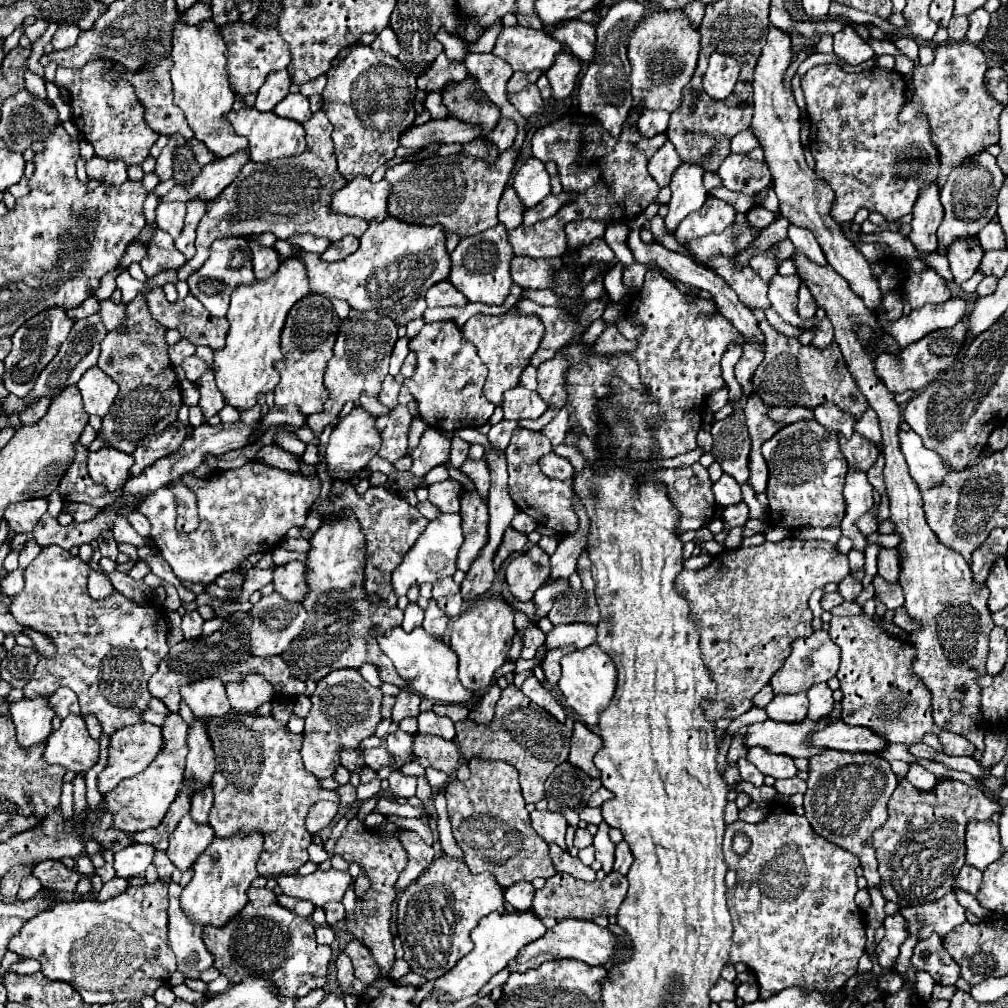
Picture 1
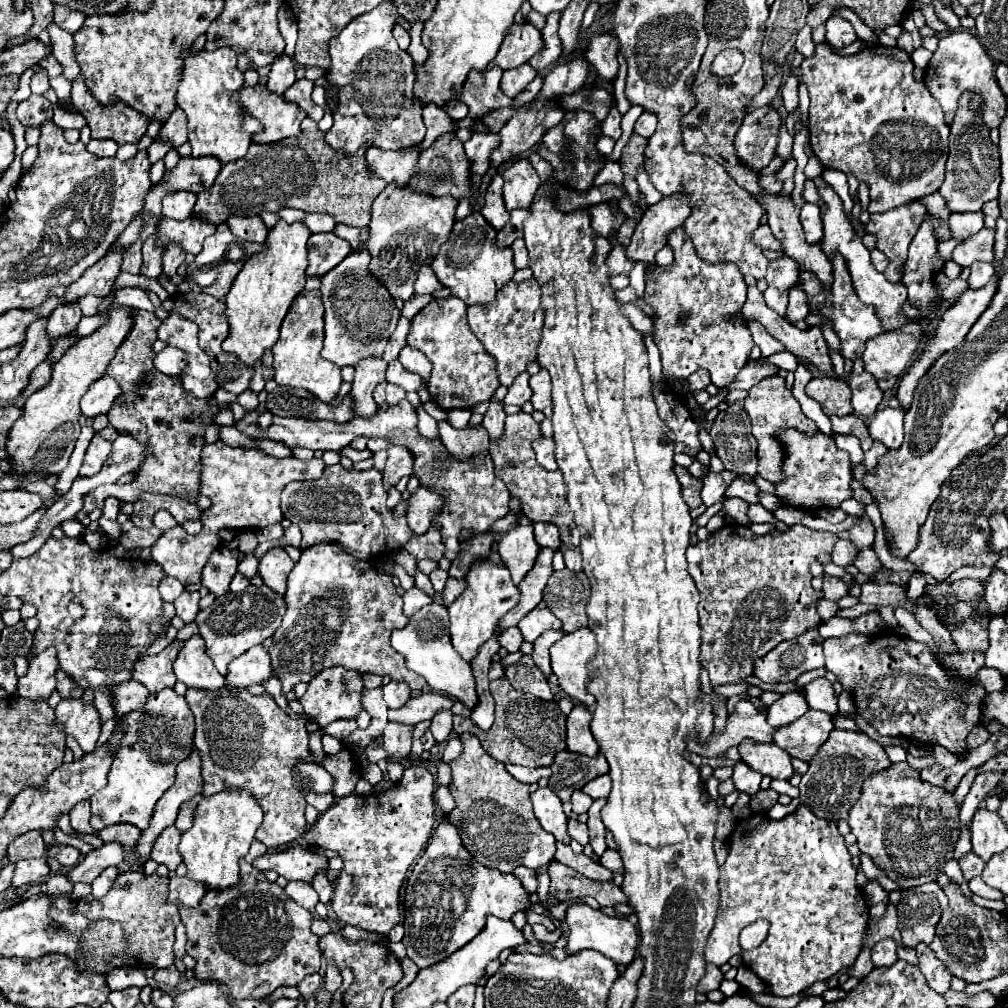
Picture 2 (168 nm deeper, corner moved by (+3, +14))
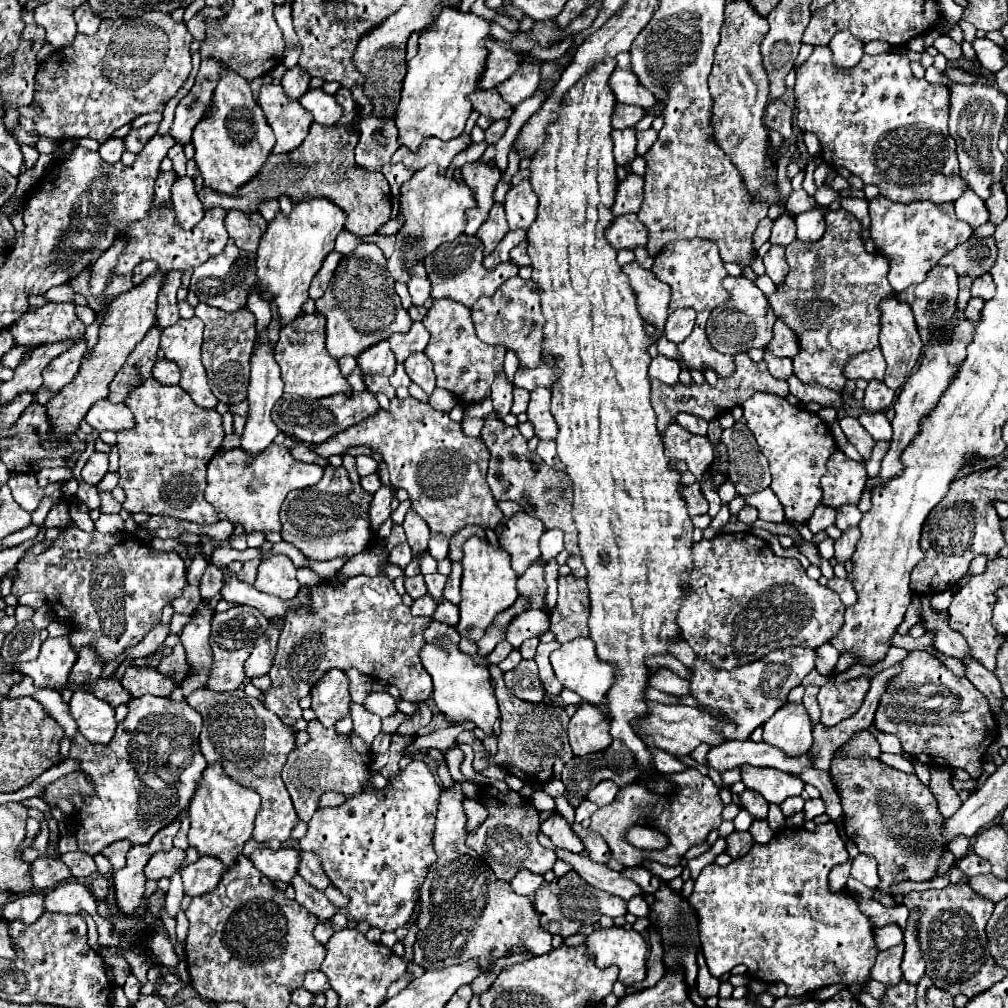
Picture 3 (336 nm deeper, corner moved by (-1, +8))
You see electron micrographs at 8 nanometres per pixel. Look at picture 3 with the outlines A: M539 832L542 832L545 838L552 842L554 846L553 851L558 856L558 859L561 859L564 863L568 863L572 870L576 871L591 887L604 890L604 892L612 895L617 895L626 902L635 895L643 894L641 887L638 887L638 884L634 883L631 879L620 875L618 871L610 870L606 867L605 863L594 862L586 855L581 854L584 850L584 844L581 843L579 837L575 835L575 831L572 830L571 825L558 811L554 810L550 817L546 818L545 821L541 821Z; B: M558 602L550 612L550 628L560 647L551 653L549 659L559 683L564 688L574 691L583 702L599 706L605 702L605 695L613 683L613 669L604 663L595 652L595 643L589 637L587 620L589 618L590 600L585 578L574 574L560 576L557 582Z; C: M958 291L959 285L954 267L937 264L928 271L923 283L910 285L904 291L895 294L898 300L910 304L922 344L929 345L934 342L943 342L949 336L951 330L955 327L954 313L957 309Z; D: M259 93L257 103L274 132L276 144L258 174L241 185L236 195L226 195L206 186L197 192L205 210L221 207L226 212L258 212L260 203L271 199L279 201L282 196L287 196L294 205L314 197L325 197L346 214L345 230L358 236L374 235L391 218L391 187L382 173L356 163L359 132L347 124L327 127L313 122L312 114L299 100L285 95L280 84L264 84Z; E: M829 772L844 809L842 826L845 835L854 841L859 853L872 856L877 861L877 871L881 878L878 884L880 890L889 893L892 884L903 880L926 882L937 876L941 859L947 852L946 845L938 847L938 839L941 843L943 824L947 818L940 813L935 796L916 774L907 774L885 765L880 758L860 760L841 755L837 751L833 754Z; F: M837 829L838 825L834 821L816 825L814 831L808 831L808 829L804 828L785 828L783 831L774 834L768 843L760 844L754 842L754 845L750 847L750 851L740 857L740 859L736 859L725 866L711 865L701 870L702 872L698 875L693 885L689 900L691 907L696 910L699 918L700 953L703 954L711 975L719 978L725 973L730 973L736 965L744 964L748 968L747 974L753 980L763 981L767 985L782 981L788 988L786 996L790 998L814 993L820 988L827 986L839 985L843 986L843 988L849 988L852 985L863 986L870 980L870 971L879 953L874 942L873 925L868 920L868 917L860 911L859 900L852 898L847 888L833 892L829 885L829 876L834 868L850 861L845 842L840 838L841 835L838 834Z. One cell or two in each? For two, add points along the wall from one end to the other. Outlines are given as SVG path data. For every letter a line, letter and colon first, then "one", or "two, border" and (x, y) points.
A: two, border (554, 847), (558, 846), (571, 852), (580, 853)
B: two, border (588, 636), (576, 636), (561, 644)
C: one
D: two, border (313, 122), (298, 146), (284, 152), (272, 152)
E: one
F: one

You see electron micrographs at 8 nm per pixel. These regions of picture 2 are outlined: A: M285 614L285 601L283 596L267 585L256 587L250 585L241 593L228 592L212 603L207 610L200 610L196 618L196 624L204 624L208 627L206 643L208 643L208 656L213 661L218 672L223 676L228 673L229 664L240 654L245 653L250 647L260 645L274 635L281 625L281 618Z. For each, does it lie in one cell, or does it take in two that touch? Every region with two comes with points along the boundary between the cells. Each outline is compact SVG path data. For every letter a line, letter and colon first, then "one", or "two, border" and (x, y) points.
A: one

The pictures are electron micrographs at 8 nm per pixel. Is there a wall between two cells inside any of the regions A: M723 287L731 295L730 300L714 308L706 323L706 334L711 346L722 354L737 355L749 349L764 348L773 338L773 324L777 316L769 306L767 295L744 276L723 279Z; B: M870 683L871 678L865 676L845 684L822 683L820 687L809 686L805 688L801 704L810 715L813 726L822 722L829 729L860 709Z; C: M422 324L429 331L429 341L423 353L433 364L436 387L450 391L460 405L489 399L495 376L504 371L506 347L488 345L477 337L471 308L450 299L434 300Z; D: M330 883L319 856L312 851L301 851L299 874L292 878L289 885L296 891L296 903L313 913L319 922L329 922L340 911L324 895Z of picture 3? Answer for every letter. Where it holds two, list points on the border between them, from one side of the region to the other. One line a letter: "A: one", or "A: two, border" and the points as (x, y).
A: one
B: two, border (819, 687), (816, 702), (820, 710), (819, 719), (821, 721)
C: one
D: two, border (299, 873), (308, 883), (323, 891)

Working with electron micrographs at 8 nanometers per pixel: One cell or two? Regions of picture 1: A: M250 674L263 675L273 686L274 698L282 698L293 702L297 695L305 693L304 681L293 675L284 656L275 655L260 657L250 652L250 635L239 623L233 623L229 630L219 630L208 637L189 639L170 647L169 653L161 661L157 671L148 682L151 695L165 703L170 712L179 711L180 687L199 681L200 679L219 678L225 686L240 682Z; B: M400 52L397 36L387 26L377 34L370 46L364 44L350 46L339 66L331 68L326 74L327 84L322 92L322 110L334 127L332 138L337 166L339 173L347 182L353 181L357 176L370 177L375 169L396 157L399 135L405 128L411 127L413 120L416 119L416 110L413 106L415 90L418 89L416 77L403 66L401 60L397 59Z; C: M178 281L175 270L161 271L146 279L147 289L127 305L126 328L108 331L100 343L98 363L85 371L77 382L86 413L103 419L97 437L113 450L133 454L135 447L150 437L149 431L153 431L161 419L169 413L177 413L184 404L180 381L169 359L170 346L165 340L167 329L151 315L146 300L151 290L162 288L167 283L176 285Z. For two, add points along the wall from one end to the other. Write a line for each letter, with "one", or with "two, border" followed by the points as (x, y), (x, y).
A: one
B: two, border (370, 45), (374, 50), (383, 50), (396, 57)
C: two, border (96, 365), (104, 370), (118, 386), (117, 394), (102, 418)

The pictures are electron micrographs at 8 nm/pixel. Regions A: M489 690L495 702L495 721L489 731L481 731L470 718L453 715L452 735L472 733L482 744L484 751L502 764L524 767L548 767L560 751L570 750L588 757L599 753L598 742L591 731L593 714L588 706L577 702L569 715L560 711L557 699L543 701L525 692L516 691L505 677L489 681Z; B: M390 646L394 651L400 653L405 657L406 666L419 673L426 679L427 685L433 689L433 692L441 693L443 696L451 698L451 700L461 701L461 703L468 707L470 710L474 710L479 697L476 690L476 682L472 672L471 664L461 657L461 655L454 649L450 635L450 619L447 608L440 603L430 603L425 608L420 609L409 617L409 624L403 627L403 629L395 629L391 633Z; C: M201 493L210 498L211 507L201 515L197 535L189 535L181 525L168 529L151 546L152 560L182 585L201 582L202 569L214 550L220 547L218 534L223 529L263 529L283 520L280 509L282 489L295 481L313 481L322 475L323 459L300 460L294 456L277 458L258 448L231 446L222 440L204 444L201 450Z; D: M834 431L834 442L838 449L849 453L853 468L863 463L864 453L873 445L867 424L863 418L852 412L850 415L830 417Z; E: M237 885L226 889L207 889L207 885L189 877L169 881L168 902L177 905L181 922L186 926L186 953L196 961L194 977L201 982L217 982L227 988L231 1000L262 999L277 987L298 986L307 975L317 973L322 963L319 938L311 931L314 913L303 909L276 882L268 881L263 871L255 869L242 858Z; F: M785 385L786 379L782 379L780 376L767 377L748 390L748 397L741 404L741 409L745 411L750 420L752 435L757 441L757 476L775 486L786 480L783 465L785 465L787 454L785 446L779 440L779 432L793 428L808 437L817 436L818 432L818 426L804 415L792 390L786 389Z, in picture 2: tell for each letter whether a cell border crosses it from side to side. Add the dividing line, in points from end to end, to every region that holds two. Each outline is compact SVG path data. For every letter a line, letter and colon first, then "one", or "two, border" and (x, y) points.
A: two, border (567, 717), (565, 719), (567, 749)
B: one
C: one
D: two, border (835, 434), (853, 434), (858, 439), (864, 452)
E: two, border (207, 889), (196, 905), (178, 907)
F: one

